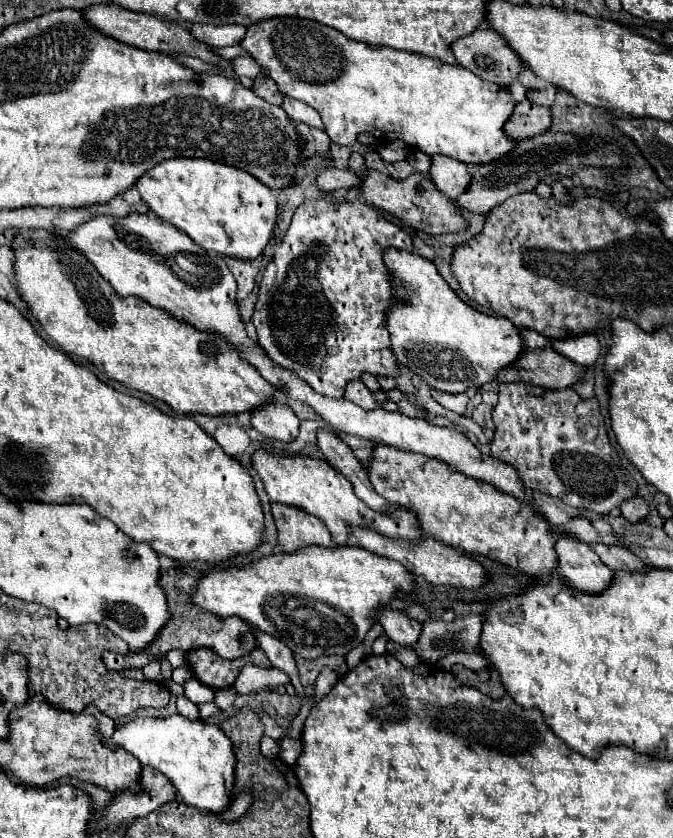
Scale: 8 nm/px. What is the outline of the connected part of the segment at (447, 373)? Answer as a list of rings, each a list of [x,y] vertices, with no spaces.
[[[388,249],[384,255],[384,263],[392,269],[394,275],[394,289],[398,301],[394,301],[392,309],[388,311],[388,331],[392,339],[394,353],[398,357],[400,367],[410,367],[418,377],[422,377],[430,387],[446,393],[462,393],[472,387],[472,379],[476,377],[476,389],[494,381],[498,371],[512,365],[520,353],[526,349],[518,329],[504,317],[490,317],[484,315],[470,305],[466,305],[450,285],[440,277],[438,269],[432,261],[398,249]]]

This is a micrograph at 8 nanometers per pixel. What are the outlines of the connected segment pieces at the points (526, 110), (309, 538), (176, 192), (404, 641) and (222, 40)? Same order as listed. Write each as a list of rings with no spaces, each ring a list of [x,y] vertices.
[[[528,99],[520,101],[512,113],[512,117],[506,123],[506,133],[516,139],[528,139],[534,135],[544,133],[552,125],[552,111],[550,107],[540,107]]]
[[[272,503],[272,515],[278,527],[276,553],[294,553],[310,545],[332,545],[330,531],[318,517],[282,503]]]
[[[178,157],[152,167],[136,187],[154,215],[218,255],[252,261],[262,255],[274,235],[278,199],[264,183],[242,169],[210,159]]]
[[[390,607],[380,609],[376,613],[376,621],[384,625],[384,631],[392,641],[396,641],[398,645],[404,645],[404,647],[414,647],[422,633],[420,621],[416,621],[400,611],[392,611]]]
[[[190,25],[190,33],[212,47],[236,45],[244,39],[246,27],[242,25]]]

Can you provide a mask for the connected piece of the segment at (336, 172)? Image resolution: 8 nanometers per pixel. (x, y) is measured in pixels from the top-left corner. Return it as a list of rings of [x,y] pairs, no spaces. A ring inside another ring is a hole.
[[[328,169],[322,171],[316,179],[316,185],[322,191],[336,191],[336,189],[348,189],[348,187],[360,187],[360,177],[352,171],[340,171],[340,169]]]

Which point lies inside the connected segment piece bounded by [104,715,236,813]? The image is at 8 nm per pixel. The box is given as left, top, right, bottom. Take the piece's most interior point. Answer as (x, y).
(197, 757)

